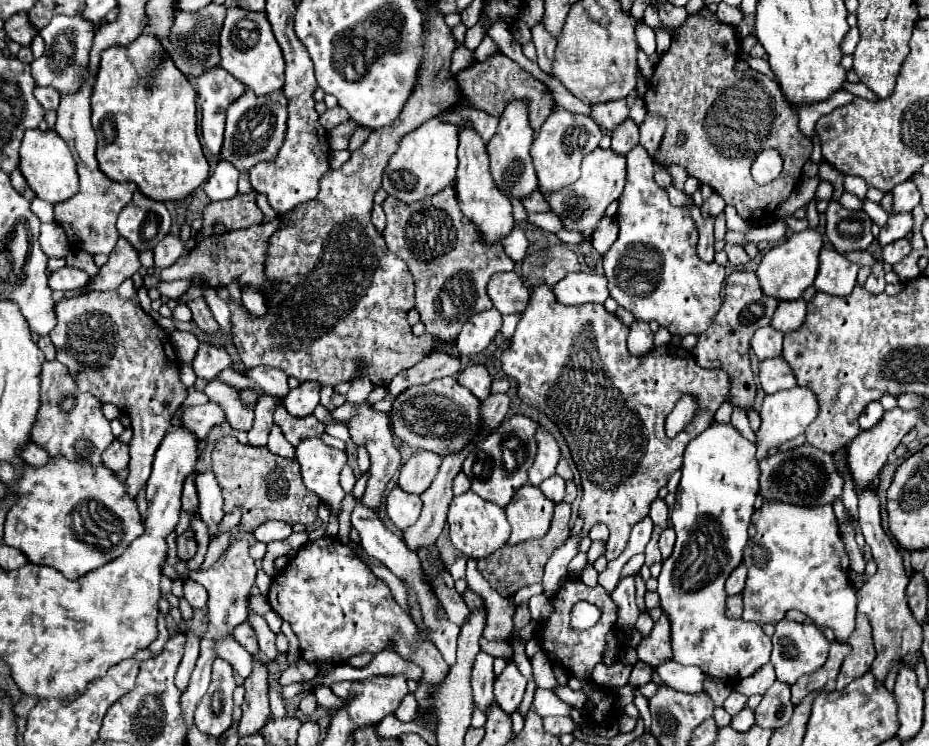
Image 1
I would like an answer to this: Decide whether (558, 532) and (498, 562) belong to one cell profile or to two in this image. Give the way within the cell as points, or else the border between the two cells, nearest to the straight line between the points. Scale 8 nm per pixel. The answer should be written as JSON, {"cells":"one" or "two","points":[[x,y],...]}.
{"cells":"one","points":[[540,552],[505,554]]}

